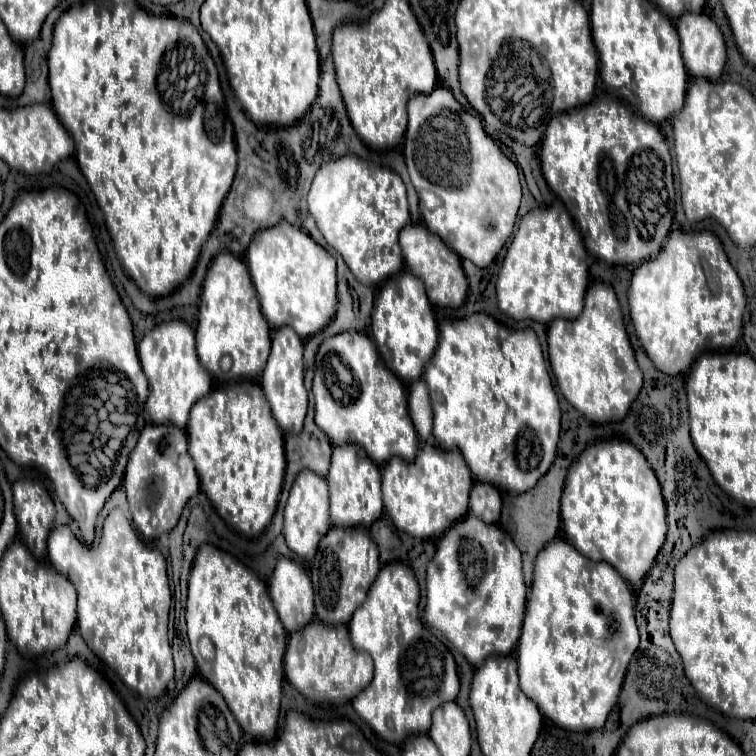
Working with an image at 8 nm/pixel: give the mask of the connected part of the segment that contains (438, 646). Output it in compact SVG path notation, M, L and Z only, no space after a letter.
M397 562L387 564L379 570L379 578L367 594L367 602L355 610L349 622L349 636L353 646L371 654L375 662L375 676L371 684L357 698L353 698L353 708L383 740L393 744L403 744L411 734L427 734L431 728L433 710L443 702L455 700L459 692L459 676L453 654L421 624L419 598L421 590L413 570Z

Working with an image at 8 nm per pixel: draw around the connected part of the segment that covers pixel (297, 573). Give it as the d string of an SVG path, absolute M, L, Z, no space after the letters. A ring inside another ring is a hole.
M281 558L269 582L273 606L287 632L301 630L315 616L313 586L307 572L289 558Z

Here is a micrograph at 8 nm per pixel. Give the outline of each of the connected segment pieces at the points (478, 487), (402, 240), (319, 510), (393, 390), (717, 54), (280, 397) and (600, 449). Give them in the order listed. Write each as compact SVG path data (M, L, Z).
M477 482L471 488L471 510L469 514L481 518L487 524L497 524L501 516L501 494L495 486Z
M407 224L399 234L399 244L403 248L407 270L423 280L429 302L441 308L461 308L467 296L467 278L461 268L461 258L451 252L443 244L443 240L437 234L429 232L423 224Z
M303 470L297 478L295 484L289 492L289 500L285 506L285 524L283 524L283 536L291 552L295 552L299 558L311 560L315 556L315 550L331 528L329 522L329 492L327 492L327 482L313 474L311 470Z
M347 332L347 334L337 334L337 336L331 336L331 338L325 338L319 352L317 352L317 360L315 360L315 376L313 376L313 398L315 398L315 424L331 438L331 444L333 446L343 446L347 442L355 442L359 446L363 446L365 454L369 454L369 458L375 462L375 464L385 464L391 456L399 456L403 458L405 462L413 462L415 460L415 454L417 454L417 432L413 428L413 422L411 422L411 416L409 416L409 406L407 406L407 394L405 394L405 386L401 384L399 378L395 378L395 374L391 374L385 366L383 366L383 360L379 358L379 352L375 350L375 344L371 342L369 336L361 334L361 332Z
M683 14L677 20L685 68L695 78L715 82L725 66L725 42L719 26L707 14Z
M289 326L273 332L271 354L259 380L265 398L271 406L271 414L283 432L299 434L303 430L303 418L307 412L307 390L303 386L303 342Z
M625 440L587 446L567 472L561 496L561 524L565 540L575 550L591 560L609 562L631 586L639 586L667 534L663 494L643 454Z

